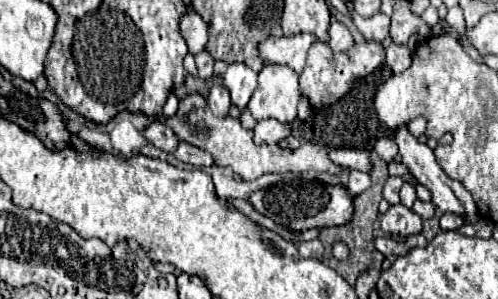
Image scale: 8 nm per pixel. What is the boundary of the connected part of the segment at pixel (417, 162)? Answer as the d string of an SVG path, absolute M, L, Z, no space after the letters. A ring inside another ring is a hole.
M401 125L399 129L397 129L397 135L395 135L395 143L397 143L397 147L399 147L399 155L401 155L401 163L403 165L407 165L407 169L415 175L415 179L417 179L417 183L421 183L421 185L425 185L429 191L431 191L431 195L433 195L433 203L443 211L443 213L455 213L455 215L465 215L467 217L467 221L469 223L477 223L477 219L479 219L479 211L477 211L477 207L475 207L475 201L473 201L473 197L471 197L471 193L459 183L459 181L455 181L455 179L449 179L443 171L441 171L441 167L439 167L439 163L435 161L435 155L433 155L433 149L429 147L429 145L425 145L425 143L419 143L409 131L407 131L407 127L405 125Z

